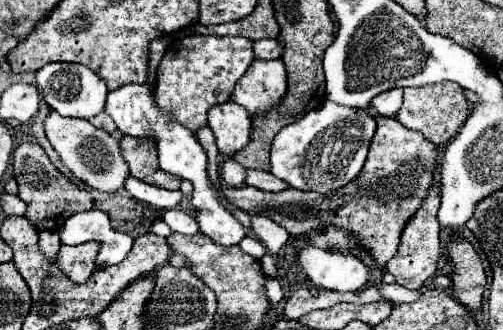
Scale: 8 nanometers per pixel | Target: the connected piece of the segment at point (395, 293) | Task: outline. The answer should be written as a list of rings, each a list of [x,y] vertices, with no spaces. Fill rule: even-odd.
[[[375,283],[373,287],[377,287],[381,291],[381,295],[393,303],[403,303],[403,301],[415,301],[419,297],[419,291],[409,291],[405,287],[399,287],[399,283],[387,285],[387,283]]]

